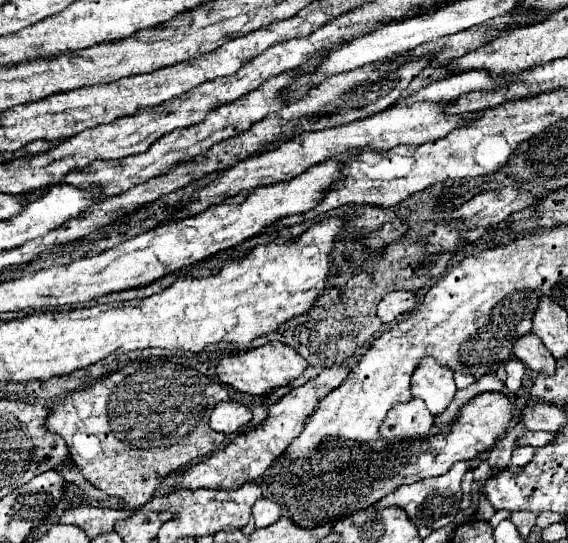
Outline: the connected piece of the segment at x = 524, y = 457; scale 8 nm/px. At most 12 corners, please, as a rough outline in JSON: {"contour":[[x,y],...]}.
{"contour":[[532,446],[516,448],[512,456],[512,472],[522,468],[534,458],[536,448]]}

